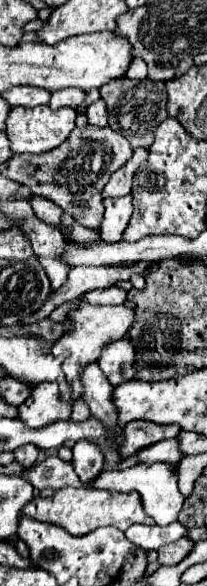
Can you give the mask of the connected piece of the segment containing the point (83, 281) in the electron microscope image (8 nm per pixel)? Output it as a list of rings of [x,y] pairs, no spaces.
[[[136,262],[128,270],[126,268],[112,268],[112,266],[78,266],[78,268],[72,268],[70,274],[68,274],[68,282],[58,290],[58,294],[52,294],[36,314],[24,318],[22,322],[24,324],[30,324],[30,322],[36,322],[36,320],[42,320],[42,318],[50,316],[50,312],[56,306],[60,306],[62,302],[76,300],[76,298],[80,298],[88,290],[108,288],[108,286],[116,284],[118,280],[128,280],[130,278],[130,272],[142,274],[146,268],[154,270],[156,264]]]

